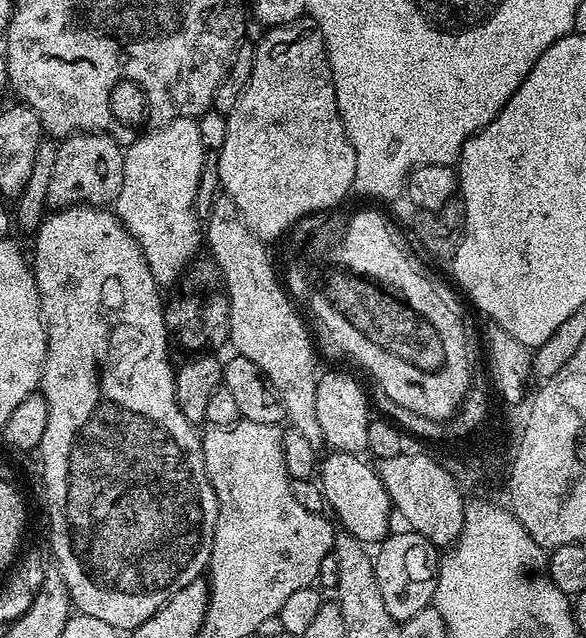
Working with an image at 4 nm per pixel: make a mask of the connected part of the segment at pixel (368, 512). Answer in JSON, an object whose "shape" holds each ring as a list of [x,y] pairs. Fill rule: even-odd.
{"shape":[[[335,450],[327,453],[329,456],[319,461],[318,483],[324,491],[324,503],[334,515],[340,519],[345,533],[353,536],[365,546],[379,545],[380,541],[390,535],[393,527],[394,509],[387,494],[384,481],[380,479],[377,469],[359,455]]]}

